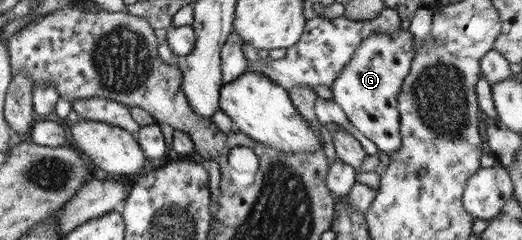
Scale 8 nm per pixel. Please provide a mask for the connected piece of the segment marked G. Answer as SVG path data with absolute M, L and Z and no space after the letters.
M398 27L389 35L386 33L368 34L368 38L351 55L329 87L332 99L346 113L349 123L360 131L381 153L393 153L400 146L399 114L396 97L401 84L410 70L414 55L412 37L408 28Z

